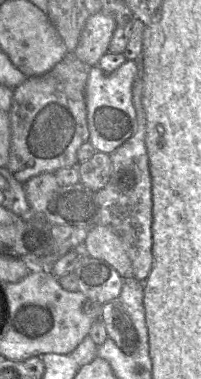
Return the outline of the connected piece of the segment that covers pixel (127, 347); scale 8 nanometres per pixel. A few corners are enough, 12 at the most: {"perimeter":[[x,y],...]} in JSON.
{"perimeter":[[121,303],[102,305],[108,337],[132,356],[138,334]]}

